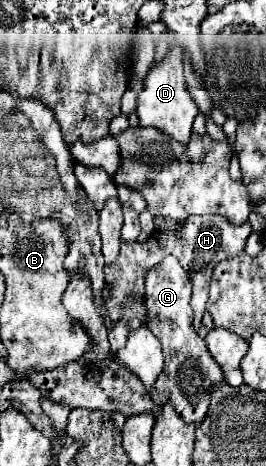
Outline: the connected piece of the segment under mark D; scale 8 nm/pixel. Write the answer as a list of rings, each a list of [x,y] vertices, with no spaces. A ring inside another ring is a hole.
[[[172,45],[164,61],[154,63],[148,75],[144,77],[144,91],[138,93],[138,119],[140,125],[144,127],[156,127],[164,131],[166,135],[174,137],[182,145],[188,145],[190,133],[192,133],[192,123],[194,117],[200,113],[198,105],[194,103],[192,95],[188,93],[186,87],[186,77],[184,77],[184,65],[182,65],[182,47]]]

